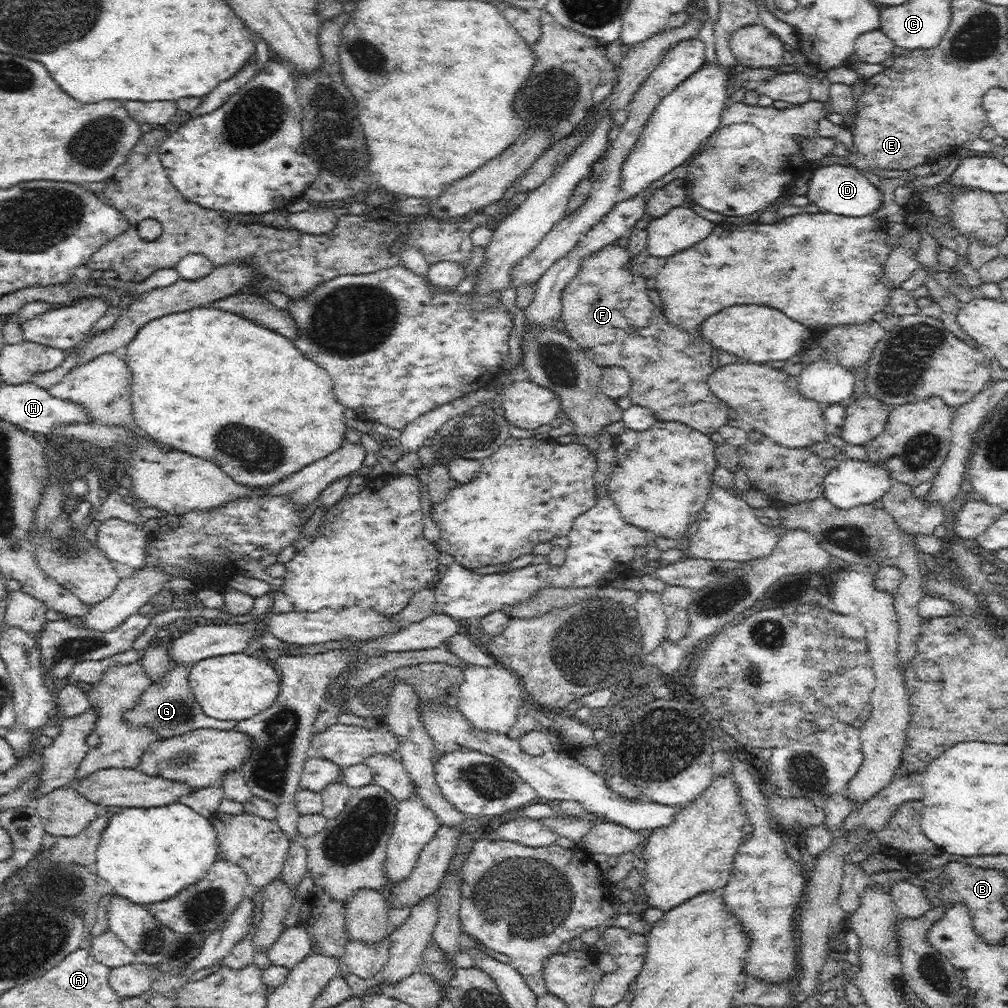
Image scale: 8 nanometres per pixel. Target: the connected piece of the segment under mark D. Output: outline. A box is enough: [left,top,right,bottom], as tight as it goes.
[806,165,882,217]

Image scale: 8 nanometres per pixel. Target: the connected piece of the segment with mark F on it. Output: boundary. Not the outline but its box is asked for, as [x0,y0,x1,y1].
[561,244,730,435]

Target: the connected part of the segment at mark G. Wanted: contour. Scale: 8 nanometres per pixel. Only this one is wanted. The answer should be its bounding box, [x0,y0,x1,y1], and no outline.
[124,663,237,740]

